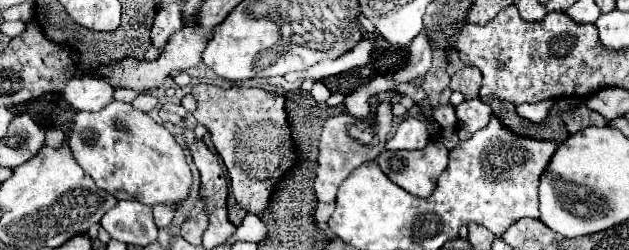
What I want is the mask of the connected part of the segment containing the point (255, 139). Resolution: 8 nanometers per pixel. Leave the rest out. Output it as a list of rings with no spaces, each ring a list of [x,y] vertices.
[[[194,84],[192,96],[198,102],[192,116],[212,134],[214,148],[228,168],[236,202],[246,212],[260,214],[268,204],[274,184],[298,162],[292,152],[290,128],[286,124],[284,96],[250,86],[232,86],[224,90],[210,84]]]

